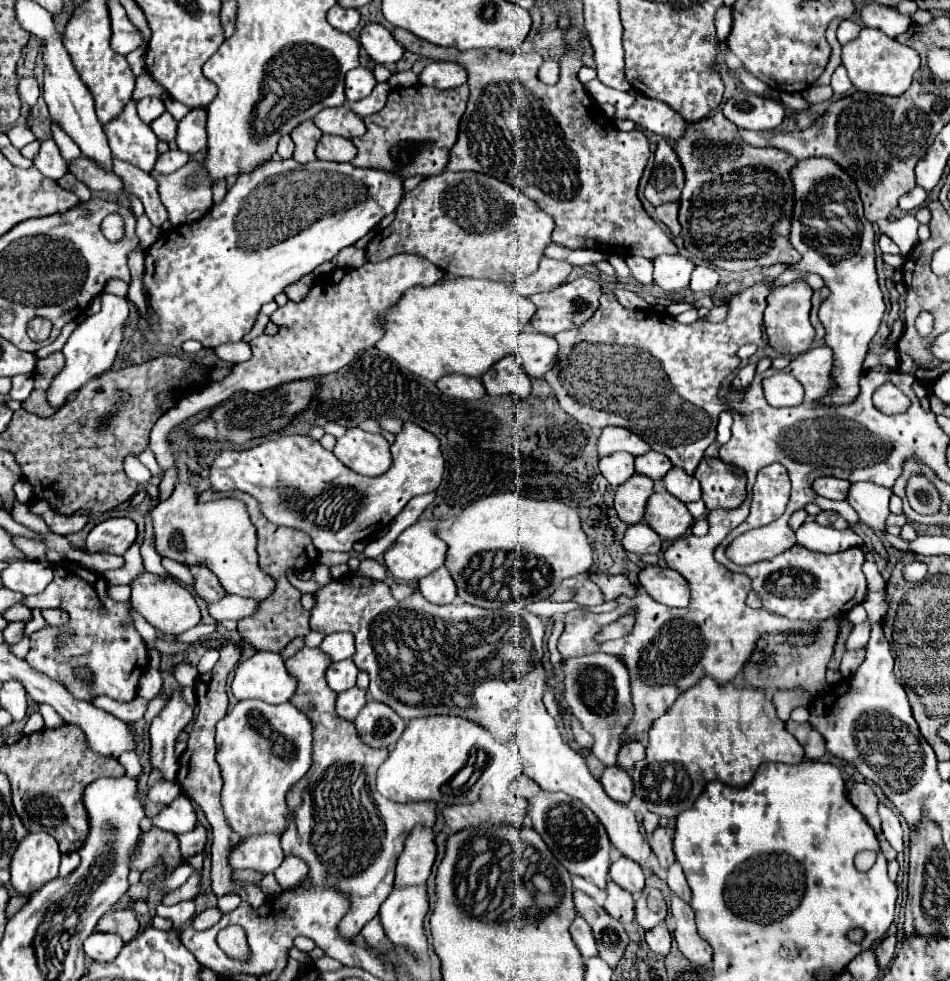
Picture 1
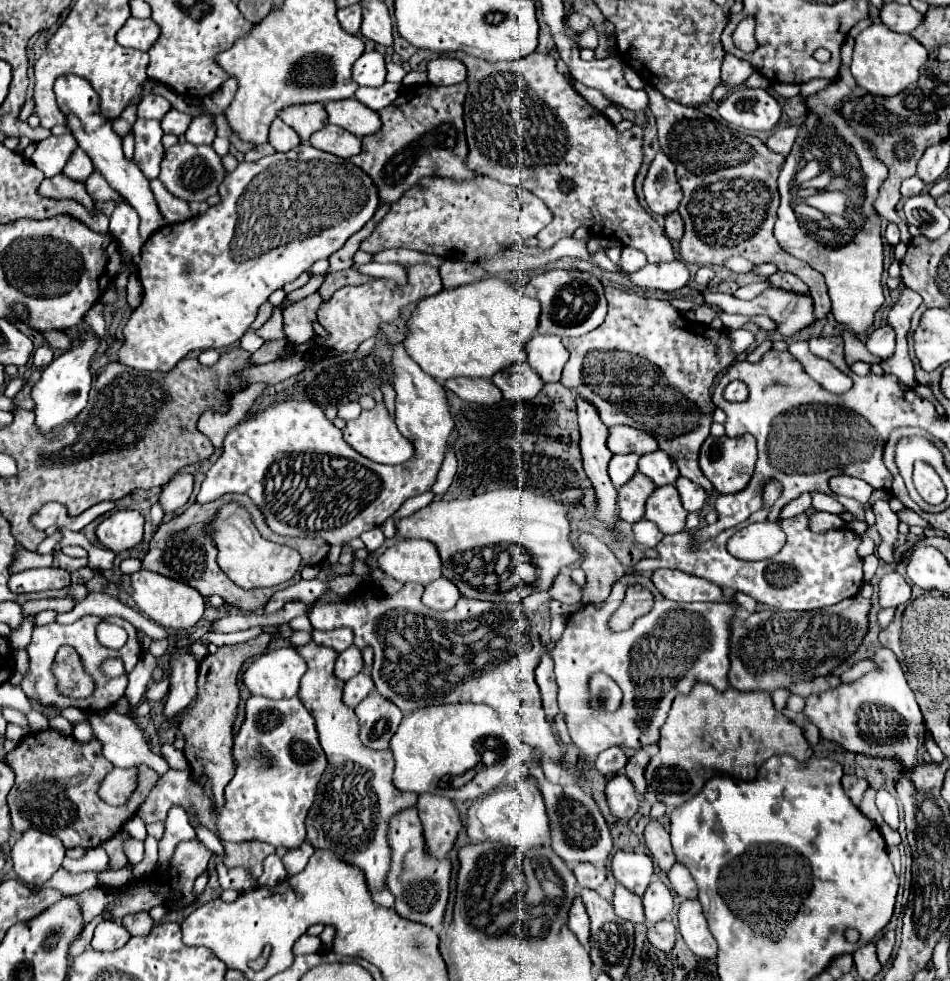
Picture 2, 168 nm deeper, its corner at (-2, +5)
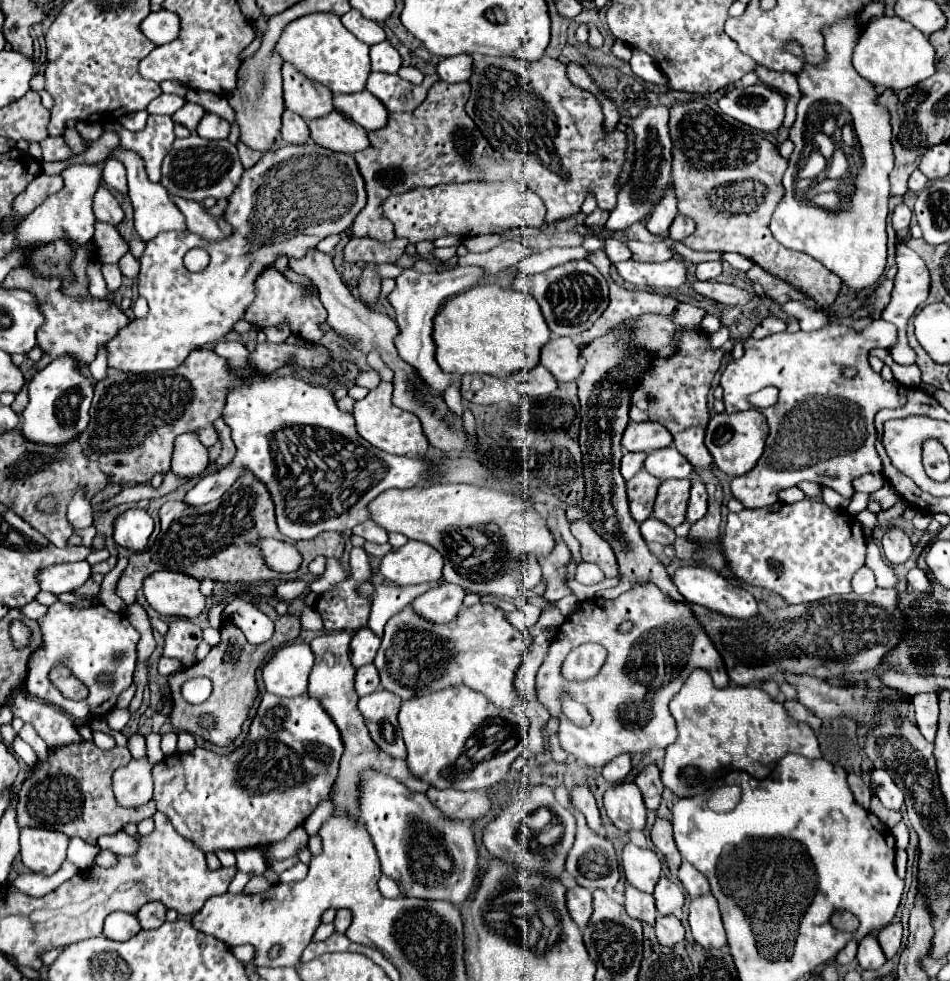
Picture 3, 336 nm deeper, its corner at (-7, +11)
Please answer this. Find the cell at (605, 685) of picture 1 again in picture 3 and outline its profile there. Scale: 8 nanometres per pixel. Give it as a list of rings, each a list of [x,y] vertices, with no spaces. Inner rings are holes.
[[[619,755],[615,757],[611,763],[607,763],[601,771],[601,775],[605,777],[605,781],[609,781],[611,785],[619,785],[627,779],[627,775],[633,771],[631,767],[631,755]]]

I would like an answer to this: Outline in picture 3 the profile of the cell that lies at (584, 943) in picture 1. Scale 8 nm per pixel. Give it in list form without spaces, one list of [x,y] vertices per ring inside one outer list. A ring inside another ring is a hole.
[[[573,887],[567,891],[567,909],[571,919],[583,929],[591,917],[591,891],[583,887]]]

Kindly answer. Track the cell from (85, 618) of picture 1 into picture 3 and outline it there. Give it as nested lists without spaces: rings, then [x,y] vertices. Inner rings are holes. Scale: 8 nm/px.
[[[55,603],[53,607],[49,607],[49,613],[39,621],[39,625],[43,631],[43,645],[33,653],[29,661],[27,691],[61,707],[79,721],[93,721],[107,715],[115,707],[119,693],[125,691],[133,681],[133,671],[137,665],[135,645],[139,641],[137,629],[123,613],[113,613],[105,605],[91,605],[87,609],[73,611],[73,607],[67,603]],[[117,653],[121,653],[123,659],[115,659]],[[57,665],[69,667],[73,675],[83,681],[83,685],[87,685],[89,695],[85,701],[75,703],[71,699],[65,699],[61,691],[49,681],[49,671]],[[101,673],[109,673],[115,677],[115,685],[111,689],[103,689],[97,683],[97,675]]]

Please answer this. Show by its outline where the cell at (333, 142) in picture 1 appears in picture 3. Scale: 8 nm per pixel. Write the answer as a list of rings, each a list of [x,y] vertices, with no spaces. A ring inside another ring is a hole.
[[[331,111],[327,117],[309,121],[309,129],[313,143],[337,153],[353,155],[369,147],[367,131],[339,111]]]

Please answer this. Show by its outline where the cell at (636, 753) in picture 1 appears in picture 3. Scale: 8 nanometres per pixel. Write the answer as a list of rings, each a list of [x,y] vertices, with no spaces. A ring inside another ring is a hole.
[[[647,765],[635,777],[635,785],[641,789],[641,795],[645,799],[645,807],[649,811],[657,811],[659,809],[659,803],[661,803],[661,791],[663,791],[659,767],[657,765]]]

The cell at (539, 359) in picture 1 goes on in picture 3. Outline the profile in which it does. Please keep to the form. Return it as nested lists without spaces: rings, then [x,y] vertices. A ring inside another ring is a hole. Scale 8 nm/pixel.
[[[551,339],[541,351],[541,365],[545,365],[557,381],[577,381],[583,367],[579,363],[579,345],[567,339]]]

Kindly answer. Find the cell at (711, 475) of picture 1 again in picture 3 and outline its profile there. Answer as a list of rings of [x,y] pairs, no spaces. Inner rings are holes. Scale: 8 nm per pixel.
[[[753,407],[747,411],[739,411],[735,415],[723,411],[723,413],[713,413],[713,417],[709,419],[707,433],[705,433],[705,445],[707,445],[709,453],[713,455],[713,461],[717,463],[717,467],[727,475],[737,477],[755,467],[757,459],[763,453],[767,435],[769,435],[767,419],[763,419],[759,409]]]

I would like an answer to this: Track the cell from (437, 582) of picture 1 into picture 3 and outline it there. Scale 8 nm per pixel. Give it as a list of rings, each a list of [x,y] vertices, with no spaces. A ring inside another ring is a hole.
[[[443,583],[415,597],[411,609],[429,623],[443,625],[443,623],[451,623],[451,619],[457,617],[463,597],[465,597],[463,587],[457,587],[453,583]]]

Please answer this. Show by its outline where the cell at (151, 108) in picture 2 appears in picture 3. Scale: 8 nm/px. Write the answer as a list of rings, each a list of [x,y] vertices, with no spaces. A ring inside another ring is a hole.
[[[159,95],[157,99],[153,99],[147,107],[149,113],[157,113],[157,115],[173,115],[175,111],[179,111],[185,105],[185,99],[179,95]]]

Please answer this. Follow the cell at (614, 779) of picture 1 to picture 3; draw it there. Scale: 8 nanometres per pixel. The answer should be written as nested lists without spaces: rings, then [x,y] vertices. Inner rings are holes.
[[[635,783],[609,787],[605,793],[605,811],[621,831],[643,831],[647,825],[647,809]]]

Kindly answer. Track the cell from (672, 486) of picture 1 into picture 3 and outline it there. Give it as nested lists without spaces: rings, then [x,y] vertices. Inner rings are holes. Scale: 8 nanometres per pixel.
[[[693,473],[689,479],[691,479],[693,487],[691,487],[691,499],[689,499],[689,507],[687,507],[687,521],[695,523],[707,513],[707,491],[705,491],[705,485],[699,479],[699,475]]]

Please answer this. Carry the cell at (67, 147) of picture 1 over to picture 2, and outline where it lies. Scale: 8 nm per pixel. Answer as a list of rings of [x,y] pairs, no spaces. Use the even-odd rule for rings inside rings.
[[[76,149],[72,155],[70,155],[70,161],[66,163],[64,167],[64,175],[70,177],[70,179],[76,179],[76,181],[86,181],[86,177],[94,171],[94,165],[90,161],[90,157],[86,157],[86,153],[82,153],[82,149]]]

